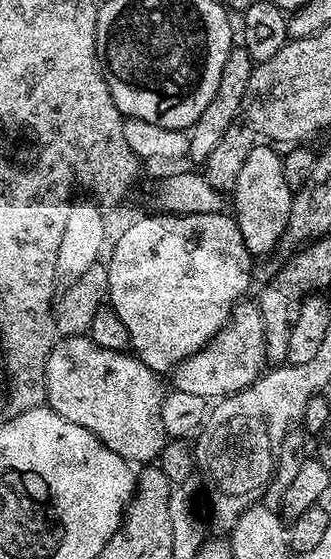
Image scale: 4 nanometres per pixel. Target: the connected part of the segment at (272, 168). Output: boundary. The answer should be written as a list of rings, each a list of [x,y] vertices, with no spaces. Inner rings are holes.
[[[256,145],[245,157],[245,165],[241,165],[241,174],[233,188],[235,195],[235,211],[233,218],[235,224],[241,229],[241,237],[245,241],[245,249],[253,257],[267,255],[286,236],[289,225],[289,213],[293,188],[289,181],[285,181],[285,169],[283,168],[283,155],[275,152],[271,145]]]

